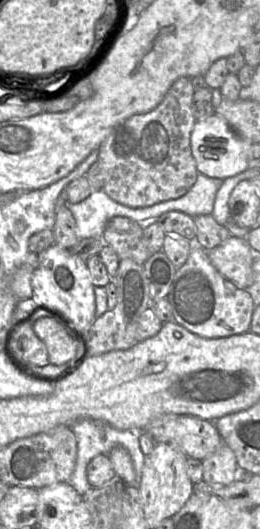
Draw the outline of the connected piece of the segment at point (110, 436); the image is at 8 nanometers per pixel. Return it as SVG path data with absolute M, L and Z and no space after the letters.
M81 419L71 426L71 430L77 439L77 458L73 474L71 475L68 483L82 496L92 489L87 479L87 465L96 456L100 454L107 454L116 446L124 447L133 462L136 487L141 478L142 469L145 461L145 455L140 449L139 433L133 430L119 430L113 426L94 419Z

